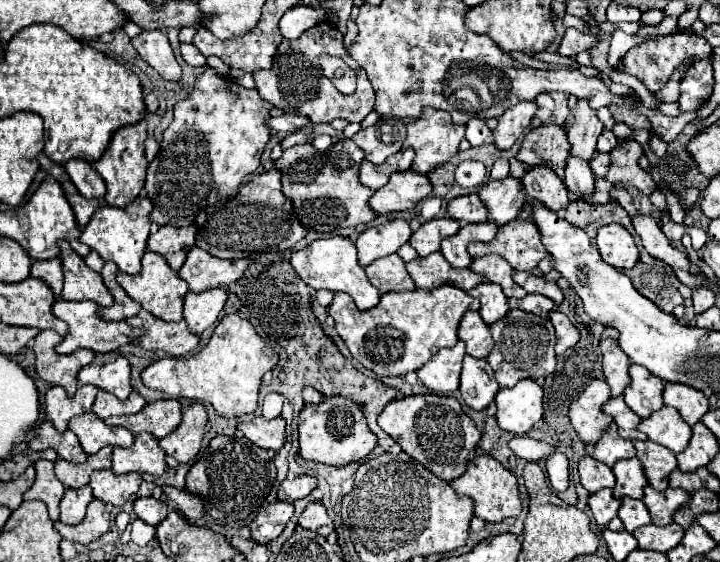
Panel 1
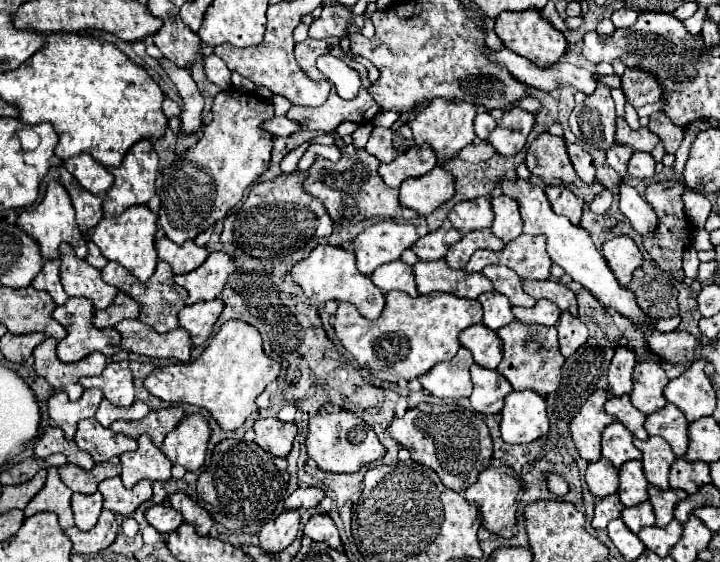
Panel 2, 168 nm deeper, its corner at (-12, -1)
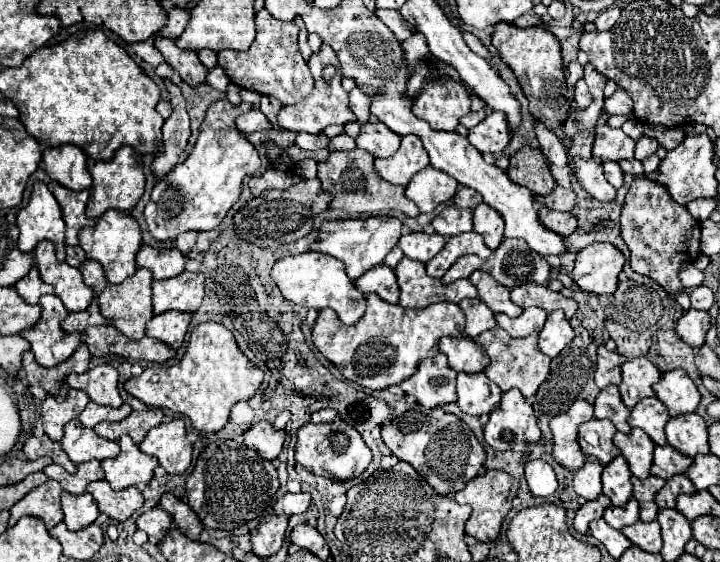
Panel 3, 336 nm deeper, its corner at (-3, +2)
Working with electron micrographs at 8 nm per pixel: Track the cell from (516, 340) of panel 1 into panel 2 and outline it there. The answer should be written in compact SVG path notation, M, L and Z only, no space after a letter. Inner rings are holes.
M514 320L508 326L500 328L498 336L504 342L504 358L496 370L506 376L514 390L536 390L540 394L550 394L558 388L562 378L560 370L564 366L564 356L560 354L556 326L524 324L520 320Z

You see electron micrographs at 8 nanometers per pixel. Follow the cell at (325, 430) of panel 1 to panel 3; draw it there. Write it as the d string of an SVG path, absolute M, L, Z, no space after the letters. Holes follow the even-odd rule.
M343 421L333 423L307 423L297 431L297 449L295 459L299 465L303 465L313 475L331 477L337 481L347 481L353 477L359 477L367 465L371 463L371 451L363 443L361 435Z

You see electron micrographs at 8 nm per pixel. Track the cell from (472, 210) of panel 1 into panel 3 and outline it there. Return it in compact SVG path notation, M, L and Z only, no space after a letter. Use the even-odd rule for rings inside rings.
M447 205L435 219L433 219L433 229L435 233L443 235L443 237L451 237L451 235L459 235L465 231L473 229L471 223L471 209L457 209L455 205Z

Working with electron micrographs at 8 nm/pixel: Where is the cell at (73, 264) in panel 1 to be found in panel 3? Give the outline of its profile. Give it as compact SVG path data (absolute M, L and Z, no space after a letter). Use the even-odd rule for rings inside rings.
M39 241L35 247L35 267L45 283L55 287L55 295L63 301L67 311L83 311L89 307L93 295L83 283L79 269L59 263L55 259L55 247L51 241Z

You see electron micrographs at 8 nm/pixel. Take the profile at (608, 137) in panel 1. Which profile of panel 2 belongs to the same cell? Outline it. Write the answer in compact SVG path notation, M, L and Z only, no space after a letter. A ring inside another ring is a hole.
M614 144L614 146L610 146L610 148L606 150L606 160L608 160L608 164L618 172L620 178L626 176L626 164L628 164L632 152L634 152L634 150L632 150L630 146L624 146L624 144Z

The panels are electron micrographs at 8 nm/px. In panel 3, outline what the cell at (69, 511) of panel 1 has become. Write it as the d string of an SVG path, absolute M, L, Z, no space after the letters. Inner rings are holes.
M61 493L61 507L65 513L65 525L69 531L79 531L95 523L99 517L99 509L95 499L91 499L89 493L81 495L71 495L71 493Z

